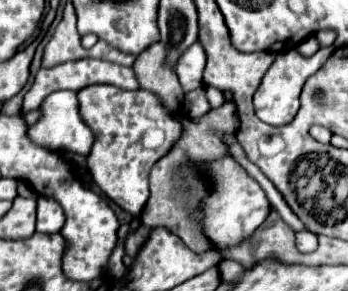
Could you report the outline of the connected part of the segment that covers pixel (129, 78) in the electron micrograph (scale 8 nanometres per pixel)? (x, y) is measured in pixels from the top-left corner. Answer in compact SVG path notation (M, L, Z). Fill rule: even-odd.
M84 57L84 59L76 59L76 61L66 61L62 65L56 65L56 67L50 67L50 69L40 69L38 75L36 75L36 81L34 85L28 89L28 93L24 95L24 107L22 107L22 113L24 111L30 111L30 109L38 109L42 99L52 93L52 91L58 91L58 89L70 89L70 91L80 91L82 87L86 85L94 85L94 83L108 83L108 85L116 85L116 87L122 87L122 89L138 89L138 83L136 83L136 75L130 67L120 67L116 63L108 63L108 61L100 61L100 59L92 59L92 57Z

